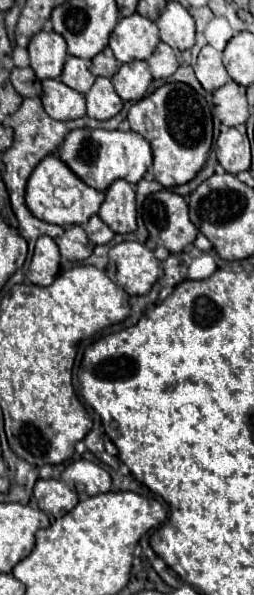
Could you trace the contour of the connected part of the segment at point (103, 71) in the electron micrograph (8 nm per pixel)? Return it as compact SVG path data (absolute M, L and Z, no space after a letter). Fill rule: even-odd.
M106 47L104 51L100 51L92 61L90 61L90 71L94 75L102 75L102 77L112 77L118 71L120 63L114 59L114 53L110 51L110 47Z

